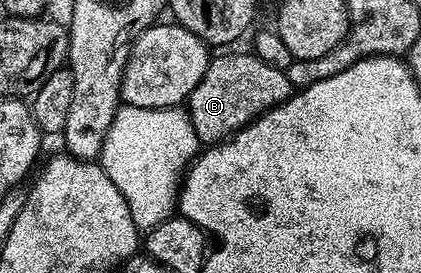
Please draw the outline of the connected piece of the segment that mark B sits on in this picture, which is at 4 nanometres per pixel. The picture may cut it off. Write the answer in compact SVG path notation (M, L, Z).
M232 52L217 53L220 55L217 58L215 55L209 61L202 80L198 80L198 86L190 92L186 103L188 118L194 124L194 132L200 137L201 143L204 144L215 144L223 141L242 129L243 126L248 125L259 114L269 110L271 106L280 106L294 93L292 81L289 80L287 73L266 64L255 52L247 52L248 54L228 53Z

